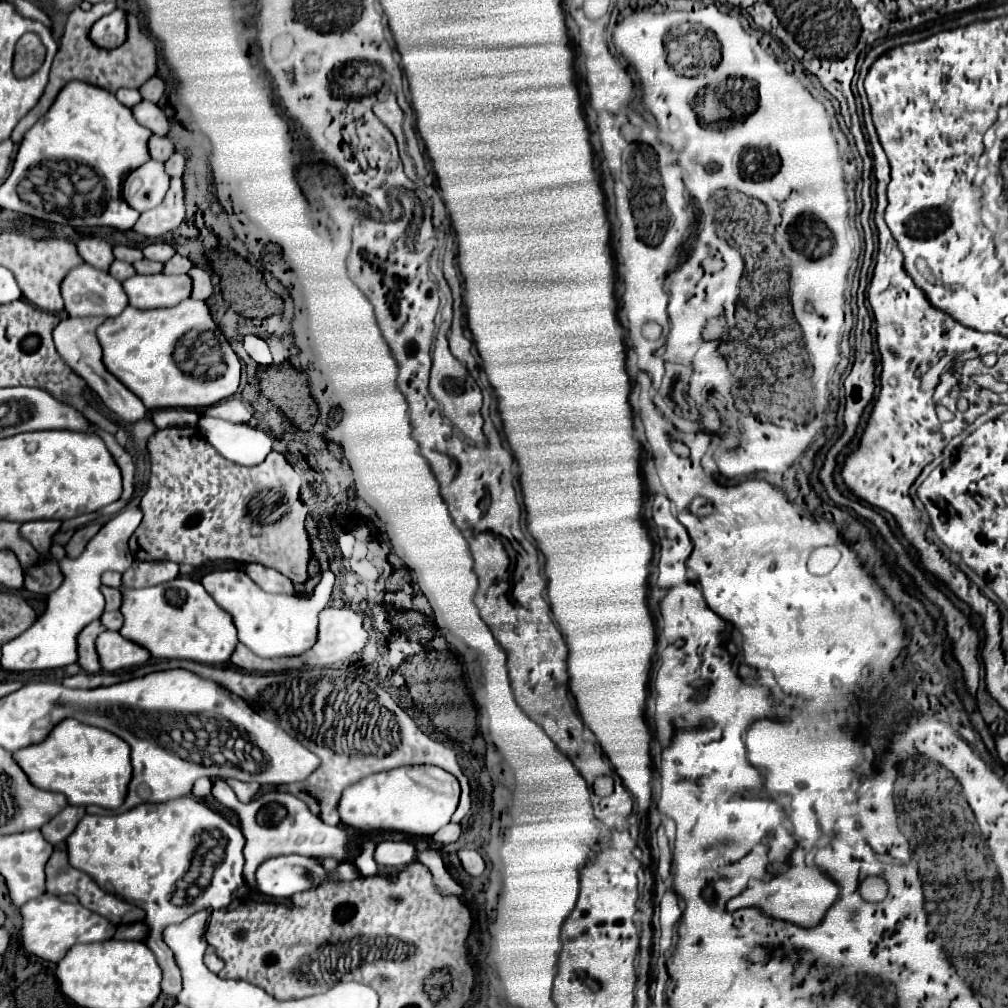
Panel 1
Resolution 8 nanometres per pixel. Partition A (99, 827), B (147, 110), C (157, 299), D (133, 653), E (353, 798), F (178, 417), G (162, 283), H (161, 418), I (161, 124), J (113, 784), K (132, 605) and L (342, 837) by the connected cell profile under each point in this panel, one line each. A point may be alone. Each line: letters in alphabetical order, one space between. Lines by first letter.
A
B I
C G
D
E
F H
J
K
L

